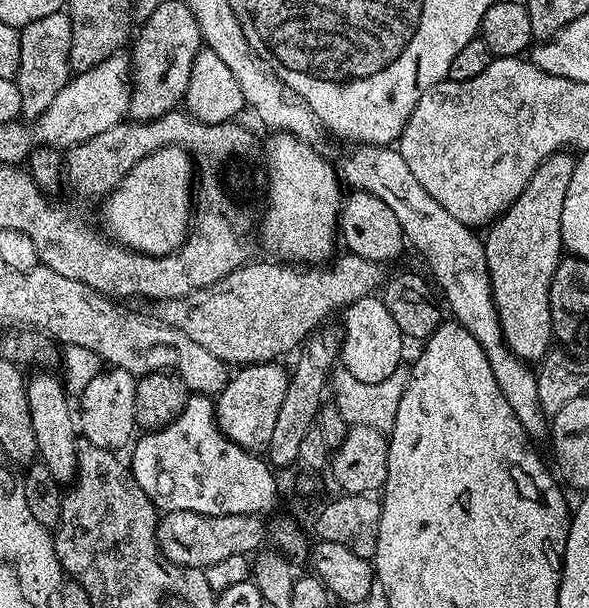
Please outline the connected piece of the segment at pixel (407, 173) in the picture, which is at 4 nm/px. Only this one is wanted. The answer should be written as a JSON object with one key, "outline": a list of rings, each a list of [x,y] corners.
{"outline":[[[361,143],[352,146],[350,150],[351,152],[344,157],[343,164],[338,164],[337,167],[342,182],[348,188],[373,193],[373,197],[385,201],[385,205],[389,205],[389,209],[393,209],[397,221],[401,221],[404,240],[410,246],[412,243],[423,254],[423,259],[427,262],[428,269],[431,270],[432,276],[430,275],[430,278],[433,280],[434,286],[438,288],[441,295],[441,290],[443,290],[444,296],[442,295],[442,298],[445,303],[445,298],[447,298],[447,303],[451,306],[452,313],[455,314],[452,315],[454,322],[469,329],[469,333],[473,333],[473,337],[477,337],[477,345],[481,345],[481,349],[485,349],[485,357],[489,357],[489,369],[493,369],[493,377],[497,377],[497,385],[501,385],[501,393],[505,397],[505,401],[509,401],[509,409],[513,409],[513,413],[517,413],[517,421],[521,421],[528,437],[535,441],[538,439],[546,440],[549,435],[549,417],[541,409],[541,401],[537,397],[536,372],[507,348],[507,343],[501,333],[501,321],[497,317],[497,309],[491,292],[491,278],[487,272],[487,258],[483,248],[484,240],[480,236],[478,239],[475,236],[478,234],[472,228],[457,221],[457,217],[453,217],[453,213],[449,213],[442,205],[437,205],[437,201],[433,201],[433,197],[429,197],[429,193],[425,193],[423,186],[417,182],[417,177],[413,177],[413,172],[409,170],[405,157],[401,157],[401,153],[394,146],[374,147],[368,143]]]}

